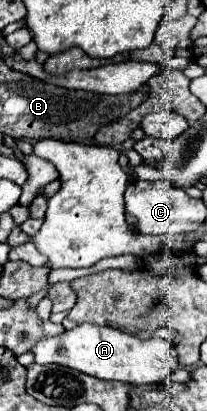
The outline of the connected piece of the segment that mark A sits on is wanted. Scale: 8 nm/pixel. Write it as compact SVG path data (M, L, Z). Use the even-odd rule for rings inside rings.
M77 324L71 330L65 330L61 336L41 338L29 348L35 362L41 366L57 364L85 372L99 380L113 382L131 382L131 384L155 384L161 382L173 368L177 368L177 352L163 338L141 340L127 332L121 332L111 326L97 324Z

